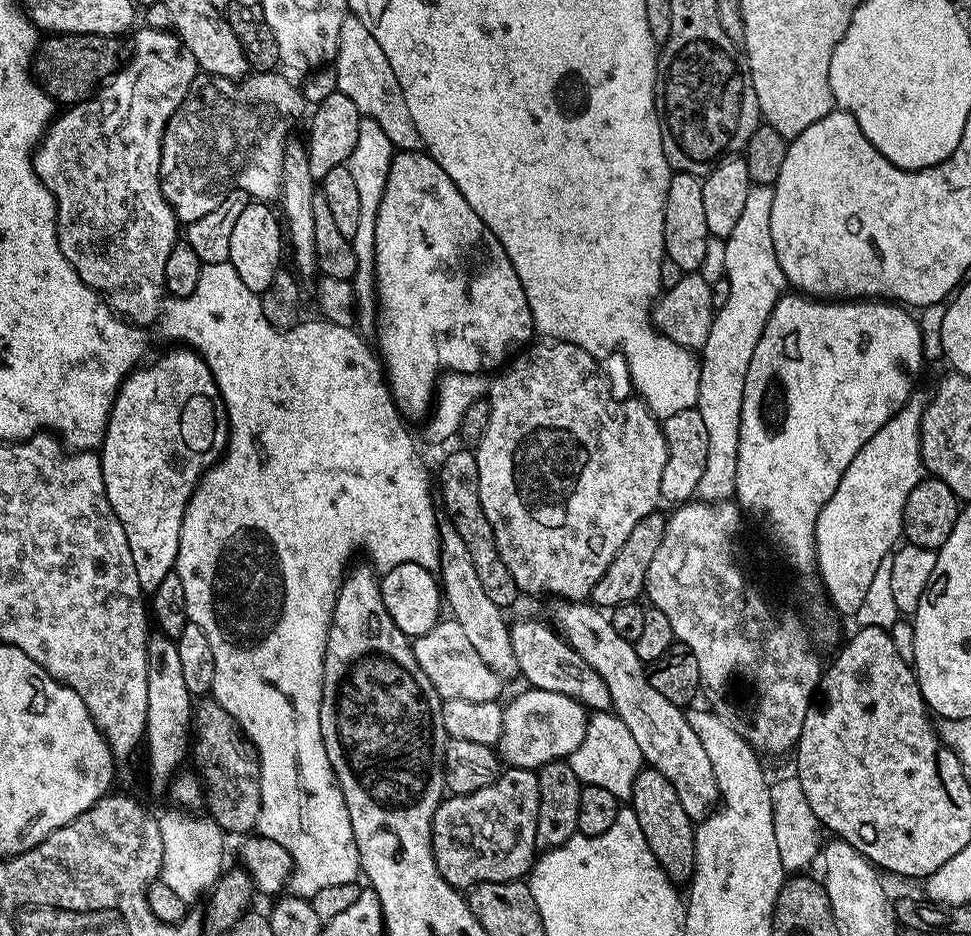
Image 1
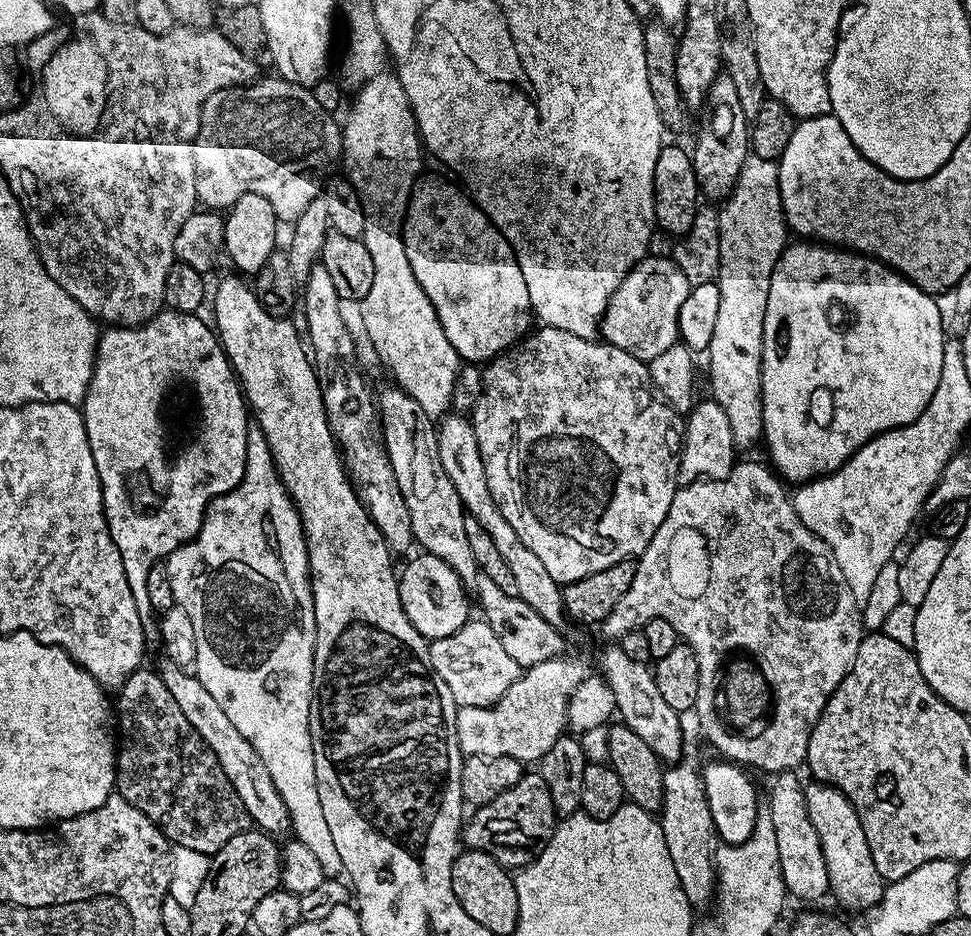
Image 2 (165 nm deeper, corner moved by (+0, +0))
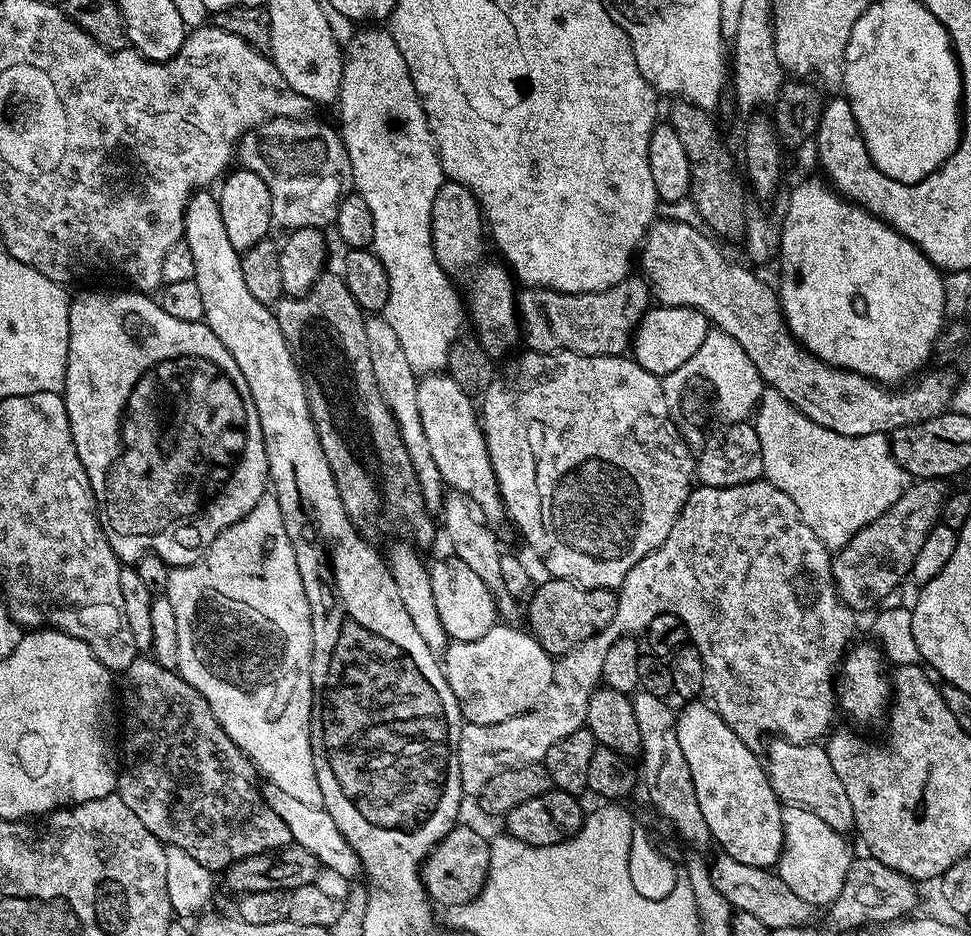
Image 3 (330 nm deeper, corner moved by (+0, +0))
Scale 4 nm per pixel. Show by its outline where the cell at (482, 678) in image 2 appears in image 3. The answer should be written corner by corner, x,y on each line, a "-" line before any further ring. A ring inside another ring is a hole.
498,622
482,638
474,638
474,642
457,640
449,643
442,653
444,677
454,690
454,698
460,707
461,717
469,724
493,724
506,722
506,718
514,718
523,712
529,712
539,704
540,699
552,685
553,657
523,627
513,626
508,622

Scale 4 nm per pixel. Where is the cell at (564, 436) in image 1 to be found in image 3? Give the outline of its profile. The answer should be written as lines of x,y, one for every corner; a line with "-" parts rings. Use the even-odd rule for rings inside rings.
524,350
513,360
505,359
493,375
490,386
482,393
484,409
478,412
478,419
484,431
484,442
490,456
492,469
500,487
500,497
504,499
507,519
516,523
524,540
540,555
549,577
569,580
580,588
619,589
620,583
630,574
632,567
646,558
670,534
674,522
680,516
684,503
694,487
694,452
688,449
689,441
676,428
668,415
666,397
663,394
661,377
642,370
638,362
623,356
587,356
577,352
534,352

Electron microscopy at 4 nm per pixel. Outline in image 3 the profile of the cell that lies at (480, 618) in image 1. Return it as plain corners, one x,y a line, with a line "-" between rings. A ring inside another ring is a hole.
372,314
364,321
366,326
366,342
370,346
370,363
374,366
374,382
378,382
378,390
382,390
382,398
386,406
390,406
390,414
398,422
398,430
402,434
402,442
410,454
410,462
414,462
414,474
418,474
420,493
428,511
436,514
443,509
446,485
442,474
438,474
438,466
430,455
430,446
426,442
426,430
422,430
422,418
418,414
418,375
406,362
402,343
394,334
393,327
384,320
383,315

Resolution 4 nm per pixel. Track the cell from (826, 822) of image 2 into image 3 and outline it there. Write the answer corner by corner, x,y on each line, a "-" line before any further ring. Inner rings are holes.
783,738
773,739
771,743
767,745
766,771
770,786
781,801
793,808
810,810
810,814
818,814
818,818
822,818
822,822
834,830
851,833
856,827
854,809
850,807
850,798
834,766
830,766
827,747
816,742
796,744

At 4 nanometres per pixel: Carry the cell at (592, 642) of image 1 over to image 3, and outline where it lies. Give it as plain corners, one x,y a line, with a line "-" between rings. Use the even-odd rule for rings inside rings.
447,373
427,374
419,379
418,414
422,418
422,430
426,430
426,442
438,466
438,474
442,474
451,491
463,492
472,499
485,520
503,521
506,516
504,499
500,497
500,487
484,442
484,431
472,400
473,397
462,391

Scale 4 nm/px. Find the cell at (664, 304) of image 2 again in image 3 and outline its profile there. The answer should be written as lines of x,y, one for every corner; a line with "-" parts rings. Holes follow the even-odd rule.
636,274
601,292
566,294
549,288
525,287
516,298
518,328
531,351
577,352
587,356
625,355
649,307
648,281

